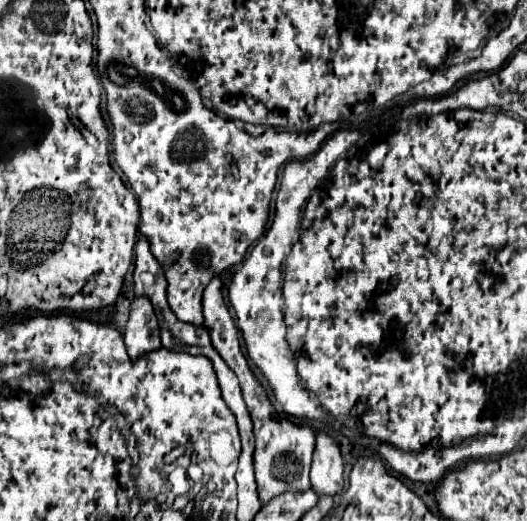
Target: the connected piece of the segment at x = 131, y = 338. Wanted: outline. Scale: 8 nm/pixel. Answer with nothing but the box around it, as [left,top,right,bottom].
[124,299,162,361]

